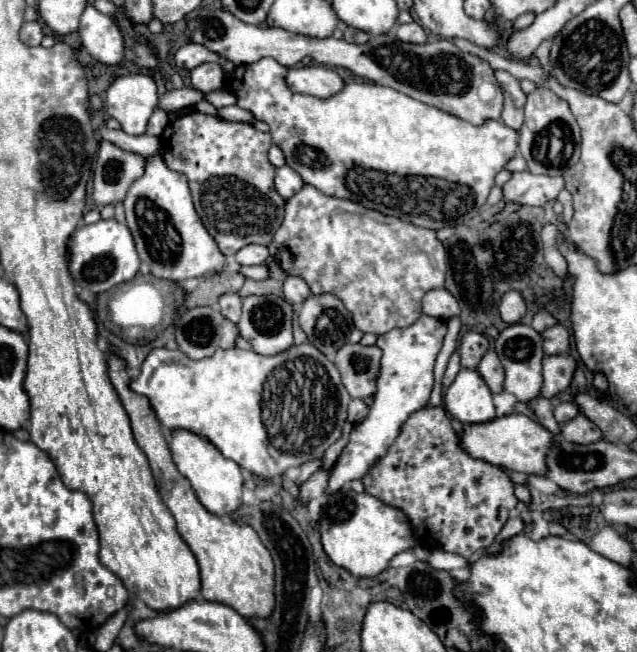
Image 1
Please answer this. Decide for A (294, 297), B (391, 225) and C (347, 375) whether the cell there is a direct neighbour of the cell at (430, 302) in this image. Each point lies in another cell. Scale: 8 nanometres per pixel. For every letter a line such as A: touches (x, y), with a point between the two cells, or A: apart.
A: apart
B: touches (425, 294)
C: apart

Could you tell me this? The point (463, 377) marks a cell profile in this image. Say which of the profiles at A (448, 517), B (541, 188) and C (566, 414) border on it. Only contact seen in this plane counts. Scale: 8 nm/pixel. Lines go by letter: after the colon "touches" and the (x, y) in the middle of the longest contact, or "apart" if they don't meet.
A: touches (445, 409)
B: apart
C: apart

